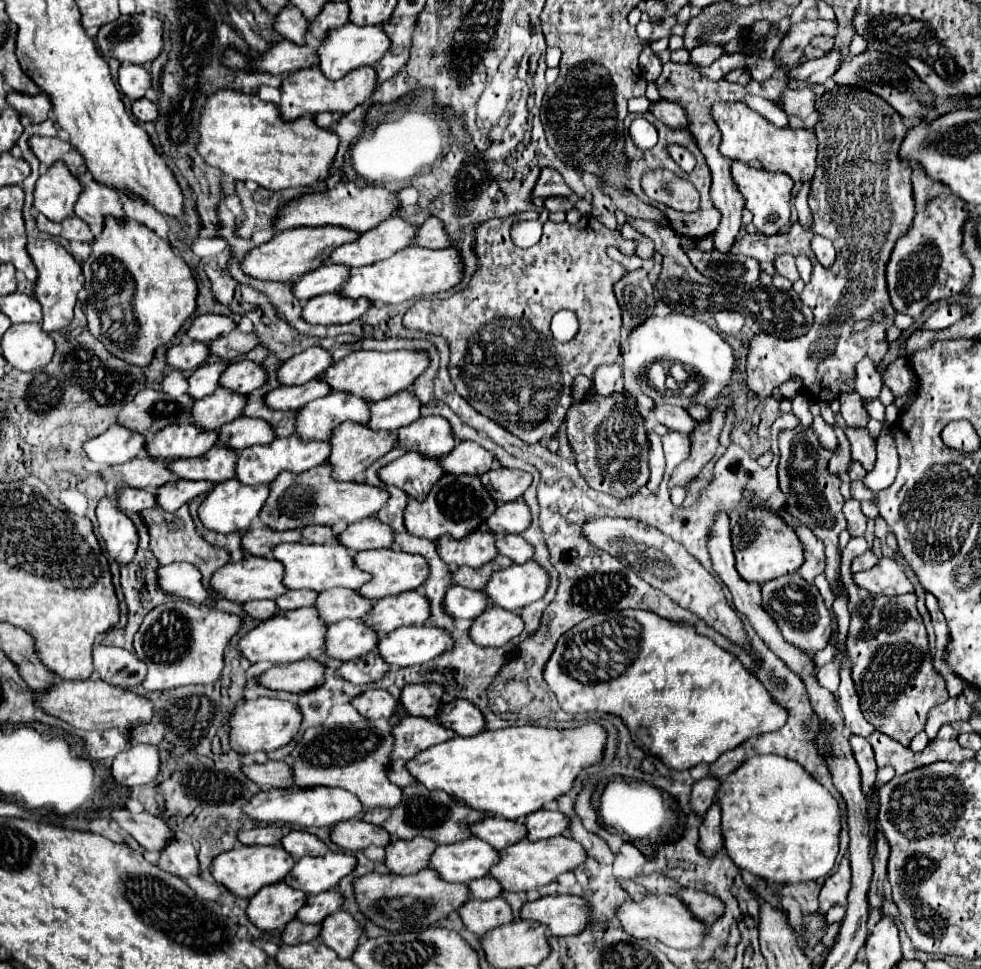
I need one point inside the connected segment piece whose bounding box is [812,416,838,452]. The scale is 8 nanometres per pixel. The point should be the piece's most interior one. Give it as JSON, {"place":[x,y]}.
{"place":[825,434]}

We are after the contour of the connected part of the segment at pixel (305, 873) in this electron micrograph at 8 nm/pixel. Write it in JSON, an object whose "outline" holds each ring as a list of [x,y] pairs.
{"outline":[[[326,852],[324,856],[300,858],[284,882],[290,888],[302,890],[304,894],[320,894],[338,884],[340,878],[350,874],[356,866],[356,858],[344,852]]]}

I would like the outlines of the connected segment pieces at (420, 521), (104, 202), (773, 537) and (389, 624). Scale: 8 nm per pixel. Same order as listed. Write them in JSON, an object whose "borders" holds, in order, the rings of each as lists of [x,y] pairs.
{"borders":[[[[444,474],[430,490],[424,502],[408,500],[408,506],[404,510],[404,526],[408,534],[418,538],[436,540],[442,534],[450,534],[456,540],[462,540],[466,534],[482,528],[486,518],[496,510],[496,502],[490,498],[490,492],[482,486],[478,476],[454,476]]],[[[88,180],[82,184],[82,192],[74,204],[74,212],[90,226],[94,234],[102,232],[106,216],[124,218],[118,194],[96,180]]],[[[748,510],[732,528],[732,546],[736,554],[736,570],[746,582],[766,582],[782,574],[792,574],[802,566],[802,544],[790,526],[778,516],[764,510]]],[[[416,590],[398,594],[398,598],[378,600],[362,622],[374,632],[390,632],[402,626],[422,626],[430,616],[430,604]]]]}

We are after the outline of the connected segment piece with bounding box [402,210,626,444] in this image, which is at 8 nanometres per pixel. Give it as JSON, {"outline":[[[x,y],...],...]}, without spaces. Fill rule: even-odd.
{"outline":[[[528,210],[528,212],[514,214],[514,216],[510,216],[510,218],[490,218],[490,220],[482,222],[482,224],[476,228],[476,232],[474,232],[474,244],[472,244],[472,246],[474,246],[474,252],[476,252],[476,258],[478,258],[478,268],[476,268],[476,272],[474,272],[470,284],[468,284],[466,288],[458,290],[456,294],[448,296],[446,300],[438,300],[438,298],[432,298],[432,300],[430,300],[430,298],[428,298],[428,300],[418,300],[416,304],[412,304],[412,306],[408,308],[408,312],[404,314],[404,320],[402,320],[402,322],[404,322],[404,328],[422,330],[422,332],[426,332],[426,334],[440,334],[440,336],[444,336],[444,338],[448,340],[448,346],[450,346],[448,374],[450,374],[450,380],[452,380],[454,386],[456,386],[456,392],[458,392],[474,410],[482,412],[482,416],[488,416],[490,420],[498,422],[498,424],[504,426],[510,434],[516,434],[516,436],[518,436],[522,442],[526,442],[526,444],[544,442],[544,440],[550,440],[550,438],[556,436],[556,432],[558,432],[558,428],[560,428],[560,424],[562,424],[562,420],[564,420],[564,416],[566,416],[566,410],[576,402],[576,400],[572,398],[572,386],[574,386],[576,376],[586,376],[586,378],[592,380],[592,376],[594,376],[594,372],[596,372],[598,366],[602,366],[602,364],[614,364],[614,362],[616,362],[616,356],[618,356],[618,352],[620,352],[622,310],[620,310],[620,306],[618,306],[618,302],[616,302],[616,296],[614,296],[614,292],[612,292],[612,286],[618,282],[618,278],[622,278],[622,274],[626,274],[626,268],[620,266],[618,262],[610,260],[608,254],[606,254],[606,248],[608,248],[608,246],[620,246],[620,244],[624,242],[622,236],[620,236],[616,230],[608,230],[604,224],[600,224],[600,222],[598,222],[596,218],[592,218],[592,216],[580,218],[578,224],[568,224],[568,222],[556,224],[556,222],[550,222],[550,220],[544,222],[544,230],[542,230],[540,242],[534,244],[534,246],[528,248],[528,250],[522,250],[522,248],[518,248],[516,244],[512,244],[512,238],[510,238],[510,228],[512,228],[512,224],[514,224],[516,220],[538,220],[538,216],[540,216],[540,214],[538,214],[536,210]],[[562,308],[572,310],[572,312],[578,316],[578,322],[580,322],[578,334],[576,334],[570,342],[566,342],[566,344],[560,344],[558,340],[554,340],[554,338],[552,338],[552,332],[550,332],[550,320],[552,320],[552,316],[554,316],[558,310],[562,310]]]}

